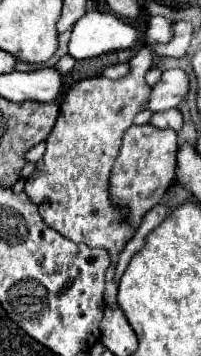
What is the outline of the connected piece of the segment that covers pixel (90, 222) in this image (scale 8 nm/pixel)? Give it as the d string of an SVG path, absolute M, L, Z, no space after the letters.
M141 48L129 64L131 72L125 78L87 78L67 90L59 118L47 138L45 156L37 162L37 170L27 178L25 186L25 192L39 206L47 226L71 242L81 242L89 248L105 248L109 252L111 266L106 274L103 299L112 307L117 305L118 284L114 281L117 256L127 242L131 242L135 230L127 218L125 206L117 206L111 200L109 176L125 130L133 124L135 116L147 108L151 86L145 82L145 74L153 64L153 52Z

